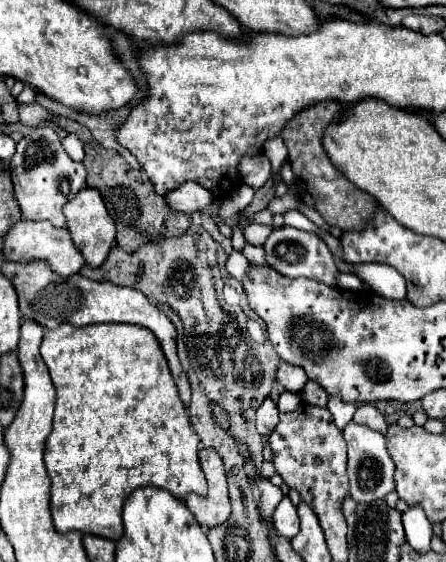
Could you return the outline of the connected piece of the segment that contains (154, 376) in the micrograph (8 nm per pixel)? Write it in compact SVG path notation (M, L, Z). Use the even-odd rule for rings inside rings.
M62 323L58 329L54 331L46 331L42 345L40 345L40 353L44 363L48 365L50 371L50 379L52 385L56 389L56 407L54 407L54 429L46 439L46 451L44 451L44 463L48 469L48 475L52 479L52 493L50 493L50 509L52 509L52 519L54 519L54 527L60 533L68 533L68 531L80 531L80 533L92 533L92 535L100 535L106 539L120 539L124 525L122 525L122 505L126 501L126 497L138 489L138 487L160 487L166 489L170 493L174 493L178 499L184 499L188 493L198 493L198 495L206 495L208 493L208 485L206 485L206 477L202 475L200 463L198 463L198 435L194 433L186 407L178 397L176 385L172 381L168 363L164 359L164 353L160 349L158 339L154 337L152 331L138 327L138 325L88 325L88 327L72 327L70 323Z

